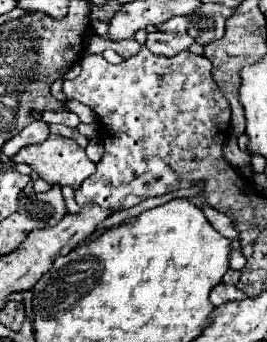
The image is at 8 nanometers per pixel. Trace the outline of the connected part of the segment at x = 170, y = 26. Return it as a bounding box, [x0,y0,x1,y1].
[156,16,188,34]

